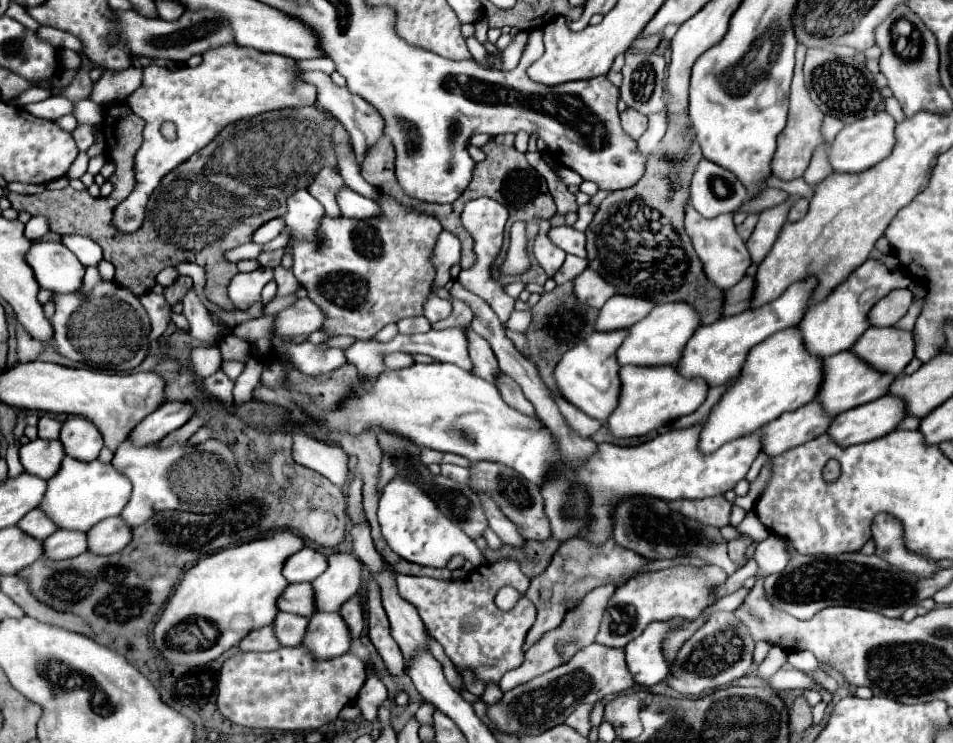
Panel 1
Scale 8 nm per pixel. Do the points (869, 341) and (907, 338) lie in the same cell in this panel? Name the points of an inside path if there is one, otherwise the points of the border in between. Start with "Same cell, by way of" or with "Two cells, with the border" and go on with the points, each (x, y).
Same cell, by way of (905, 340)

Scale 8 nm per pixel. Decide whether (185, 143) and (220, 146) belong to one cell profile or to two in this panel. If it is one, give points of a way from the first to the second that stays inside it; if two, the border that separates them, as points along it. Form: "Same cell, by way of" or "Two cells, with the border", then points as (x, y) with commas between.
Two cells, with the border (175, 169), (180, 167), (185, 161), (188, 161), (197, 151), (201, 151), (203, 147), (209, 145), (225, 127), (235, 123)

